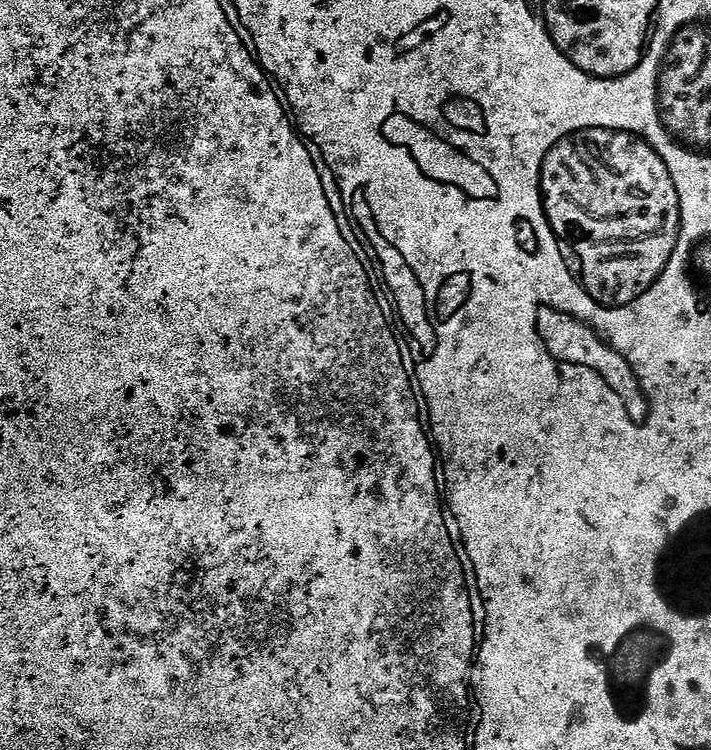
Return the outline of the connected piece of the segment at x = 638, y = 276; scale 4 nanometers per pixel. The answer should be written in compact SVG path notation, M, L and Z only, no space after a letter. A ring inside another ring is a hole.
M583 128L582 130L570 130L570 134L566 134L566 138L559 140L557 144L550 150L546 150L546 154L542 154L542 162L539 163L539 169L537 171L537 185L538 185L538 199L540 199L541 215L543 217L544 224L548 229L548 234L553 235L552 244L555 244L555 253L559 255L559 260L566 270L570 271L570 278L573 279L576 284L576 288L580 289L580 292L584 292L585 296L588 296L590 300L595 302L598 300L604 300L604 302L625 302L631 300L636 296L640 289L647 287L651 283L652 276L655 275L656 271L660 271L663 267L664 260L670 260L670 256L674 252L675 244L678 242L679 230L680 230L680 199L678 194L674 190L674 178L670 178L670 170L666 170L666 162L662 162L662 158L658 158L658 154L650 145L641 140L640 137L630 134L629 132L623 132L622 130L610 130L609 128Z

